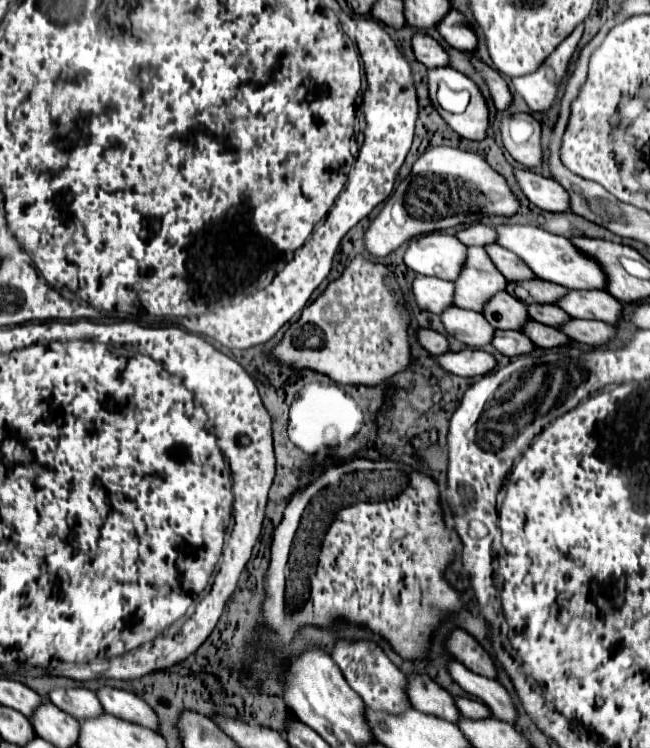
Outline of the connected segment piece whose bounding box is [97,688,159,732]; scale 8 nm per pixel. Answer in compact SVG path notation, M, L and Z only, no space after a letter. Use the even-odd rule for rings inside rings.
M101 688L97 690L97 698L101 700L105 712L121 716L123 720L129 720L131 724L149 726L153 728L153 732L159 732L159 716L137 694L127 690Z

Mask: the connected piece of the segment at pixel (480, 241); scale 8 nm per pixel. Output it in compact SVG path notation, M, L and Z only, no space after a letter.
M473 224L461 232L457 232L457 238L465 246L487 246L497 242L497 234L487 224Z

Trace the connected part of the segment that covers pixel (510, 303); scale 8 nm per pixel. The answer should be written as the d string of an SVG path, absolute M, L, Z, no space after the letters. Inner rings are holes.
M499 292L497 296L493 296L487 302L483 314L489 324L499 330L521 330L521 324L525 324L525 320L531 320L527 304L523 304L515 296L509 296L507 292Z

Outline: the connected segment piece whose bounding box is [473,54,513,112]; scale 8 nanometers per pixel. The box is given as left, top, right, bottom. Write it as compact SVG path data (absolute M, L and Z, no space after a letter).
M473 54L473 66L475 66L475 68L483 74L483 78L489 82L491 96L493 96L493 100L495 100L497 110L499 110L499 112L507 110L507 108L511 106L511 102L513 102L513 94L511 94L511 90L509 90L509 84L503 80L503 76L501 76L497 70L493 70L491 66L487 66L485 62L481 62L475 54Z

